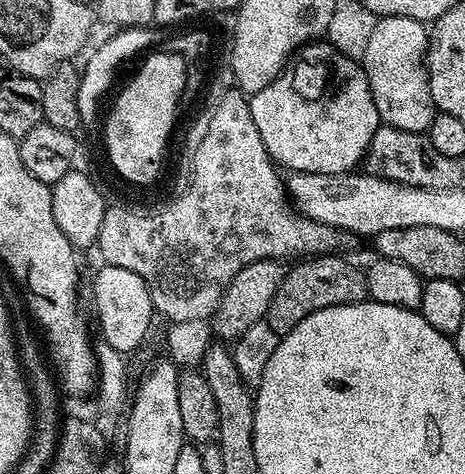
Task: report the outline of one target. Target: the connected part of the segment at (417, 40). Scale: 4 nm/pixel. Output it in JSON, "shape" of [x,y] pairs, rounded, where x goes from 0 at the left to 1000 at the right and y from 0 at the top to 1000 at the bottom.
{"shape":[[[873,34],[817,38],[804,68],[796,68],[778,137],[819,259],[828,266],[908,283],[942,238],[938,222],[929,217],[920,175],[916,124],[923,70],[923,57],[914,49]]]}

